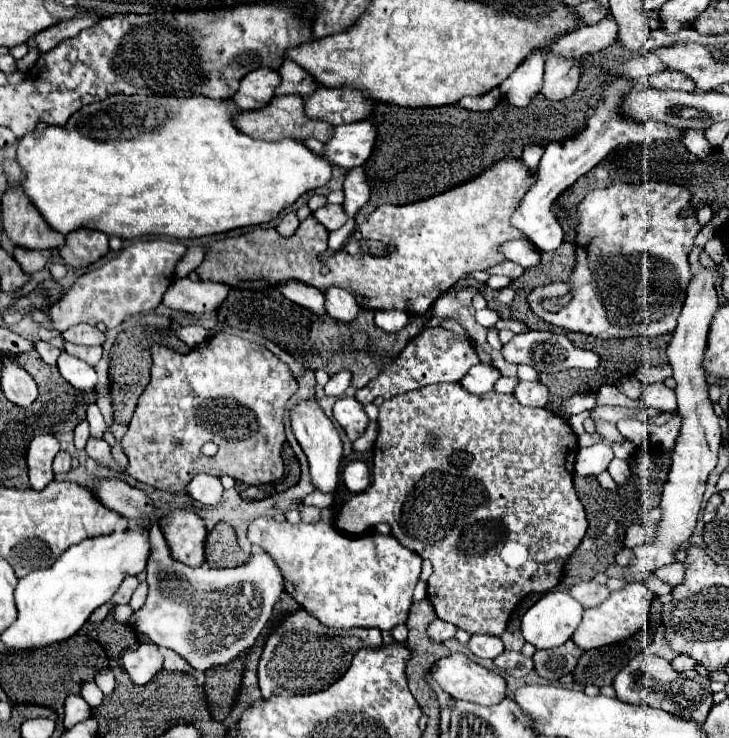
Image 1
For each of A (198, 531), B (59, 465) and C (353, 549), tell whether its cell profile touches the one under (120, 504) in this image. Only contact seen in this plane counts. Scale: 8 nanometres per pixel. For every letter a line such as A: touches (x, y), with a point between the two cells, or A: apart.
A: touches (170, 549)
B: apart
C: touches (278, 567)

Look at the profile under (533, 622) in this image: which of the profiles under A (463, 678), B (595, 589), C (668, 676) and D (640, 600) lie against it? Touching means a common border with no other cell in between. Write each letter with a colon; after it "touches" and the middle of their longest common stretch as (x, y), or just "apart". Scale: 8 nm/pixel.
A: apart
B: touches (575, 599)
C: apart
D: touches (578, 623)

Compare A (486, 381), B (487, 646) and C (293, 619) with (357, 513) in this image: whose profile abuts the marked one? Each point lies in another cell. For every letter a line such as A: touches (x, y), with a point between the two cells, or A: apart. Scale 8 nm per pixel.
A: touches (472, 392)
B: touches (486, 634)
C: apart

